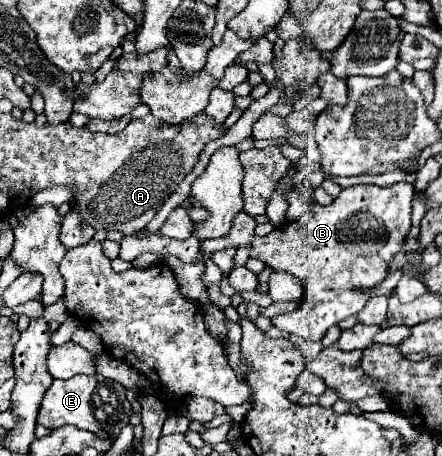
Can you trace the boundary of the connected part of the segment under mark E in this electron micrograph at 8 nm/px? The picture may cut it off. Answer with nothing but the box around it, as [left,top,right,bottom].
[38,374,132,439]

